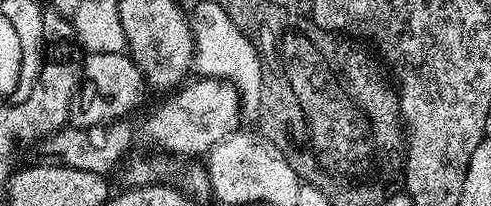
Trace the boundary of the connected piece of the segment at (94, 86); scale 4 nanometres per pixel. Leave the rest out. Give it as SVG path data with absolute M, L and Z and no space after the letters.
M91 52L80 64L80 79L74 101L70 104L69 123L76 128L94 128L112 120L129 117L130 111L145 98L148 85L142 72L126 52L100 54Z

